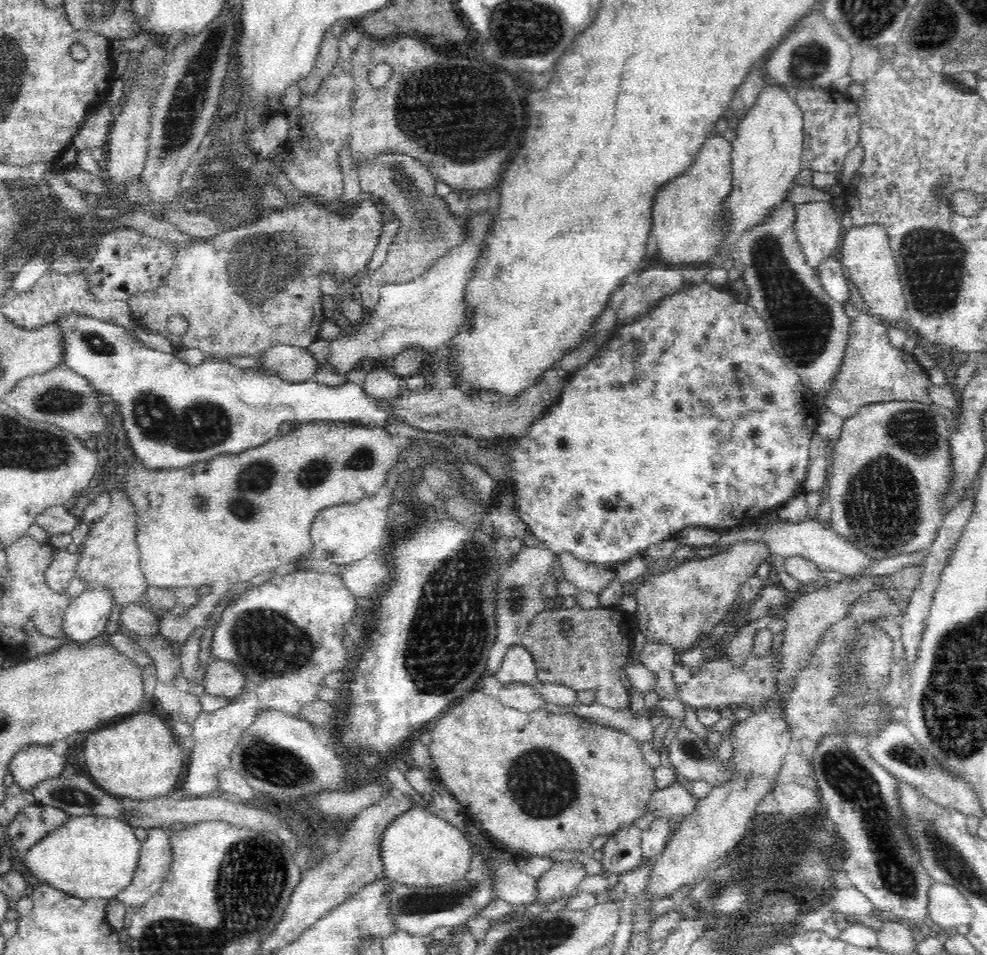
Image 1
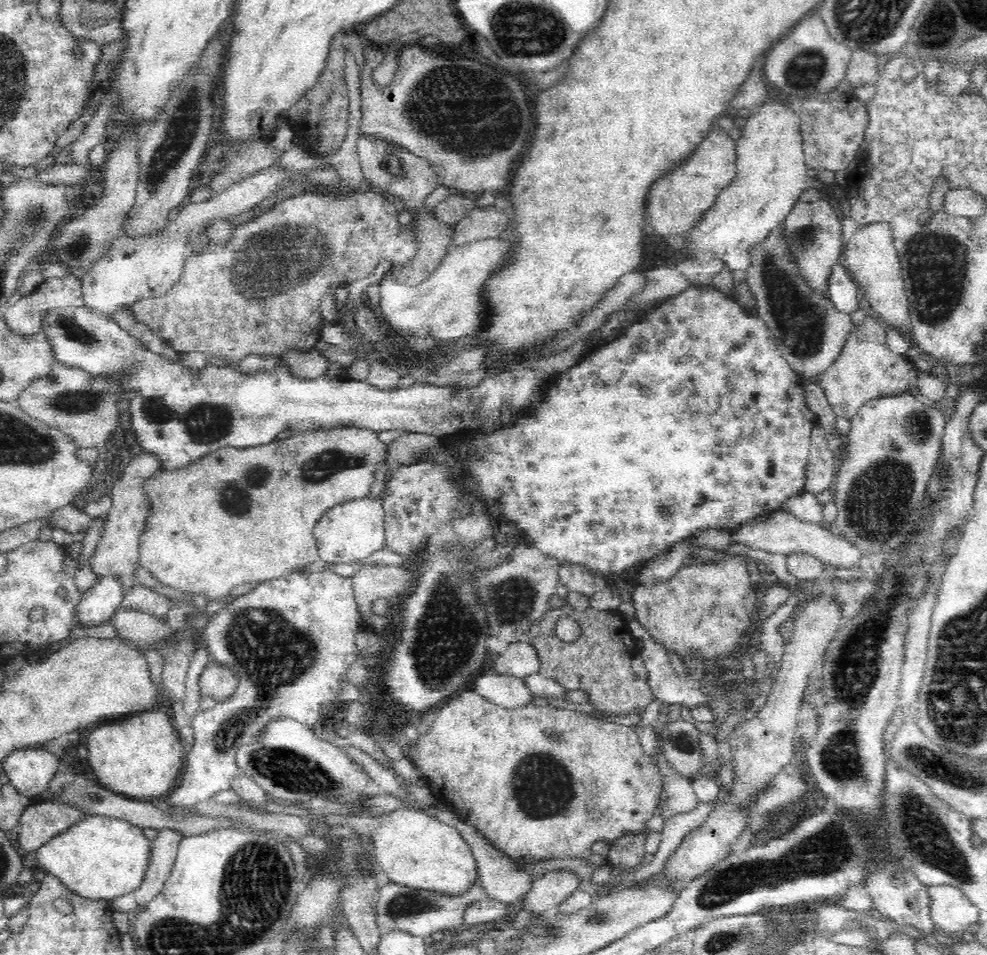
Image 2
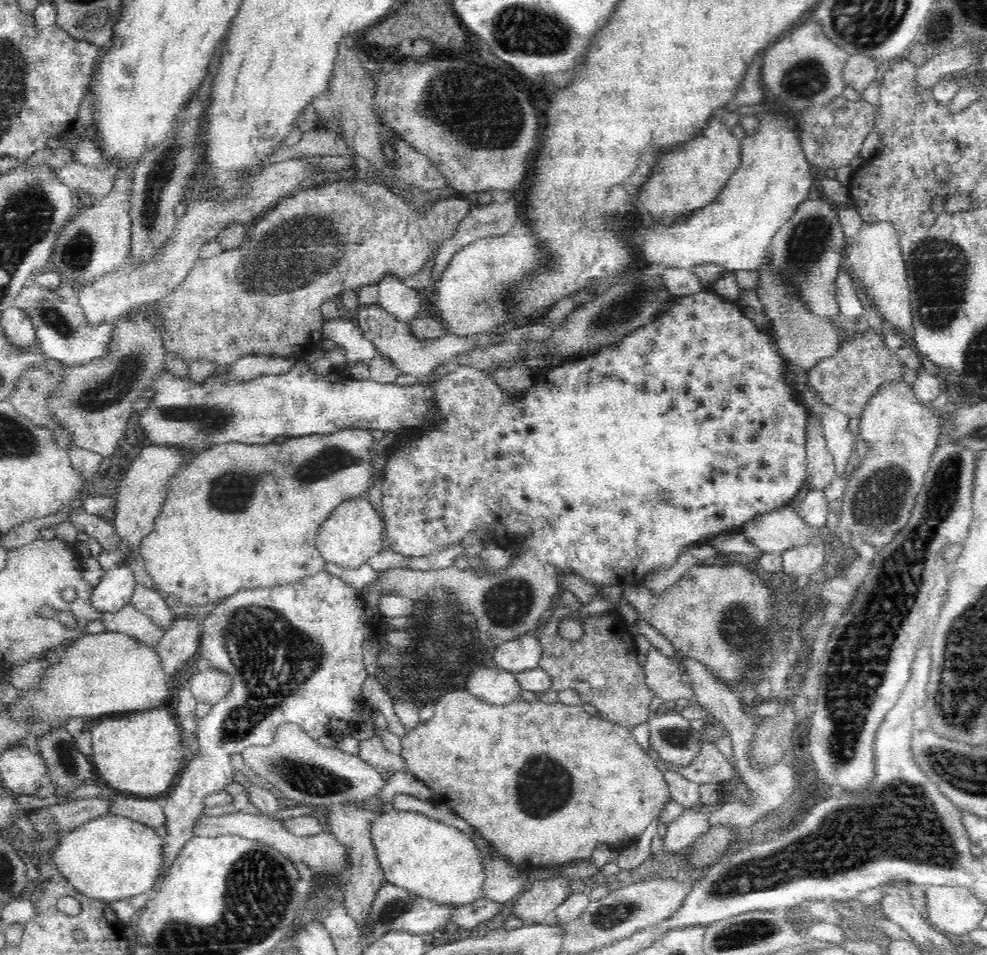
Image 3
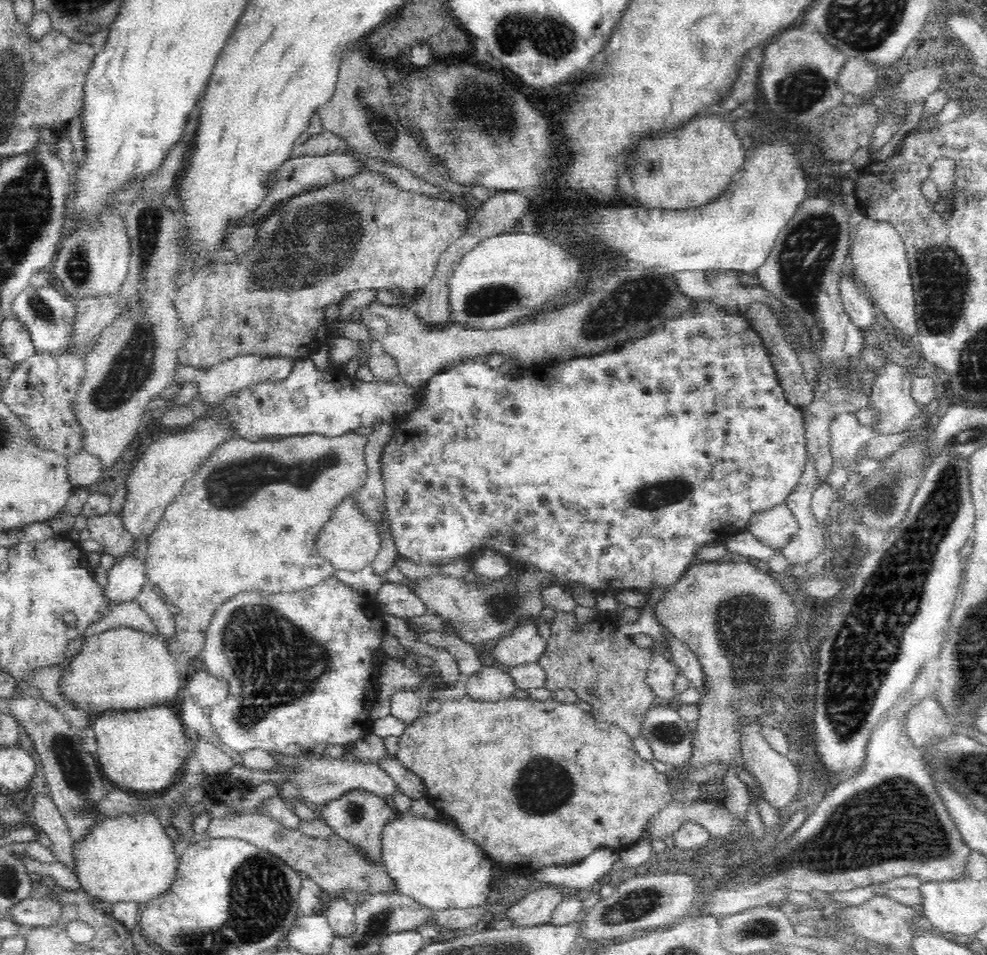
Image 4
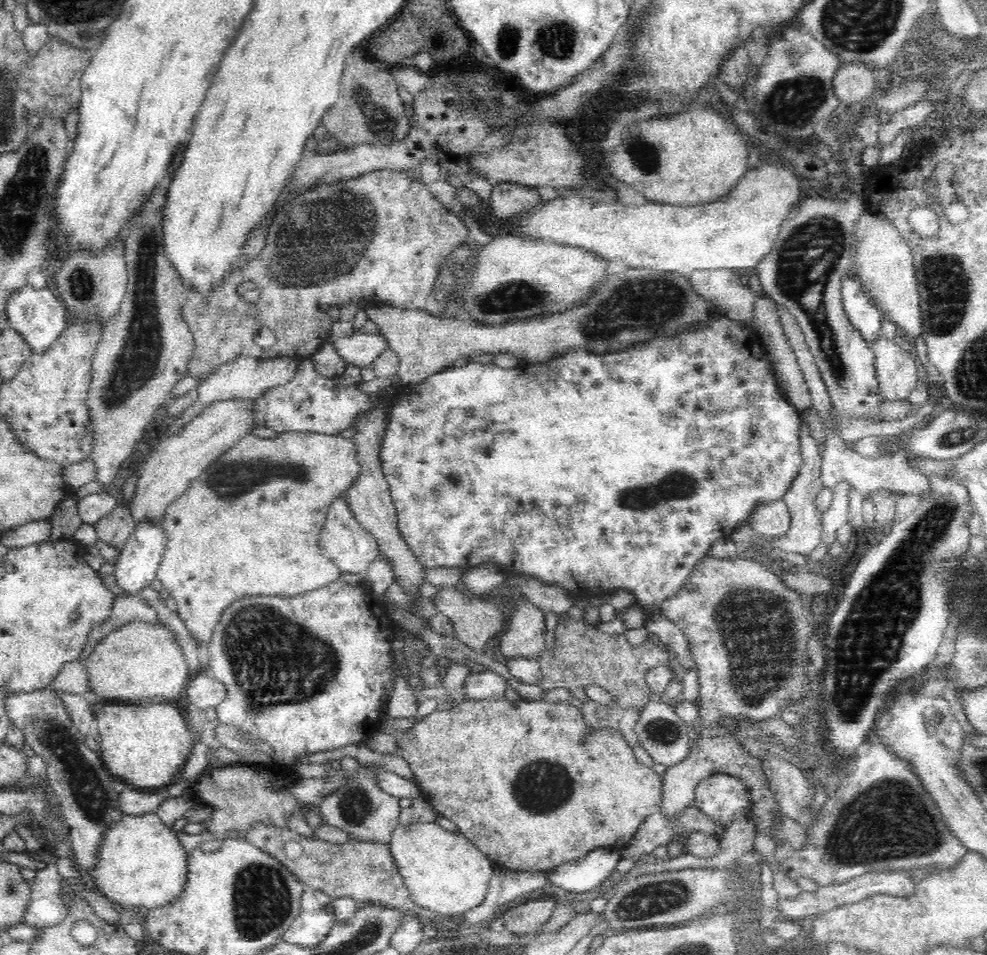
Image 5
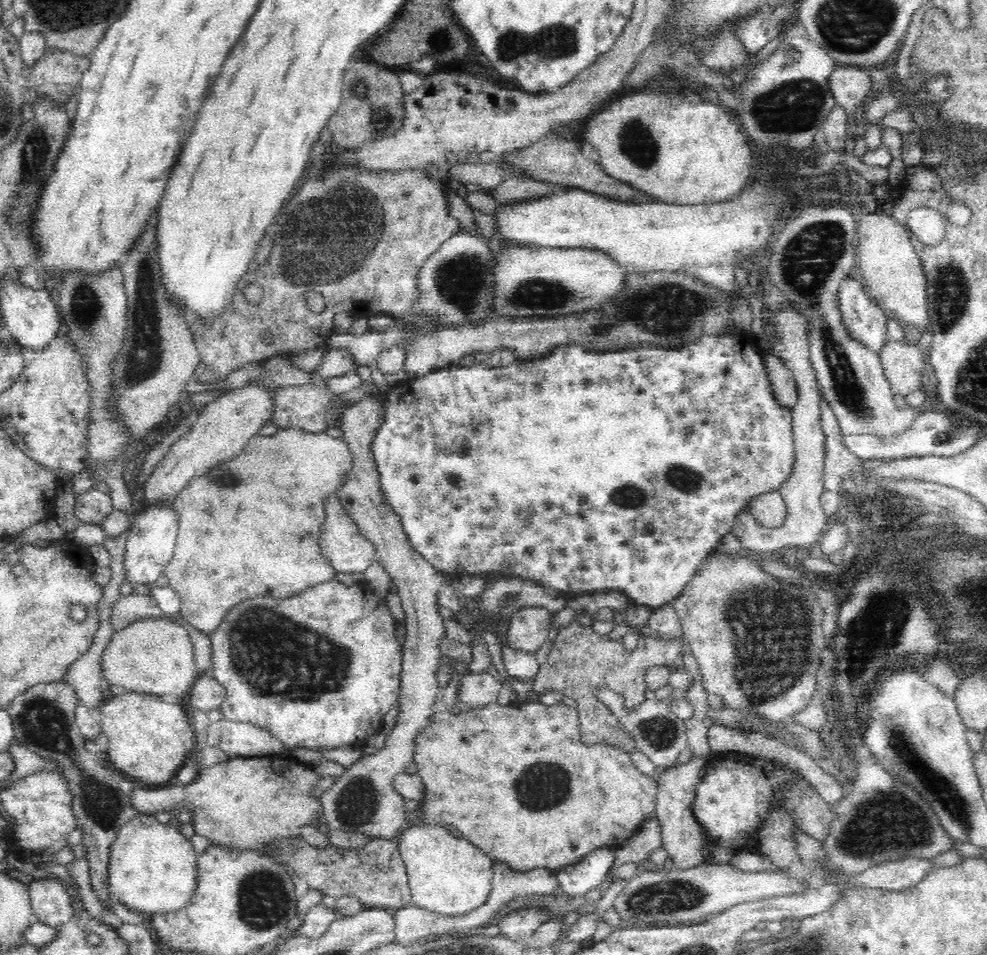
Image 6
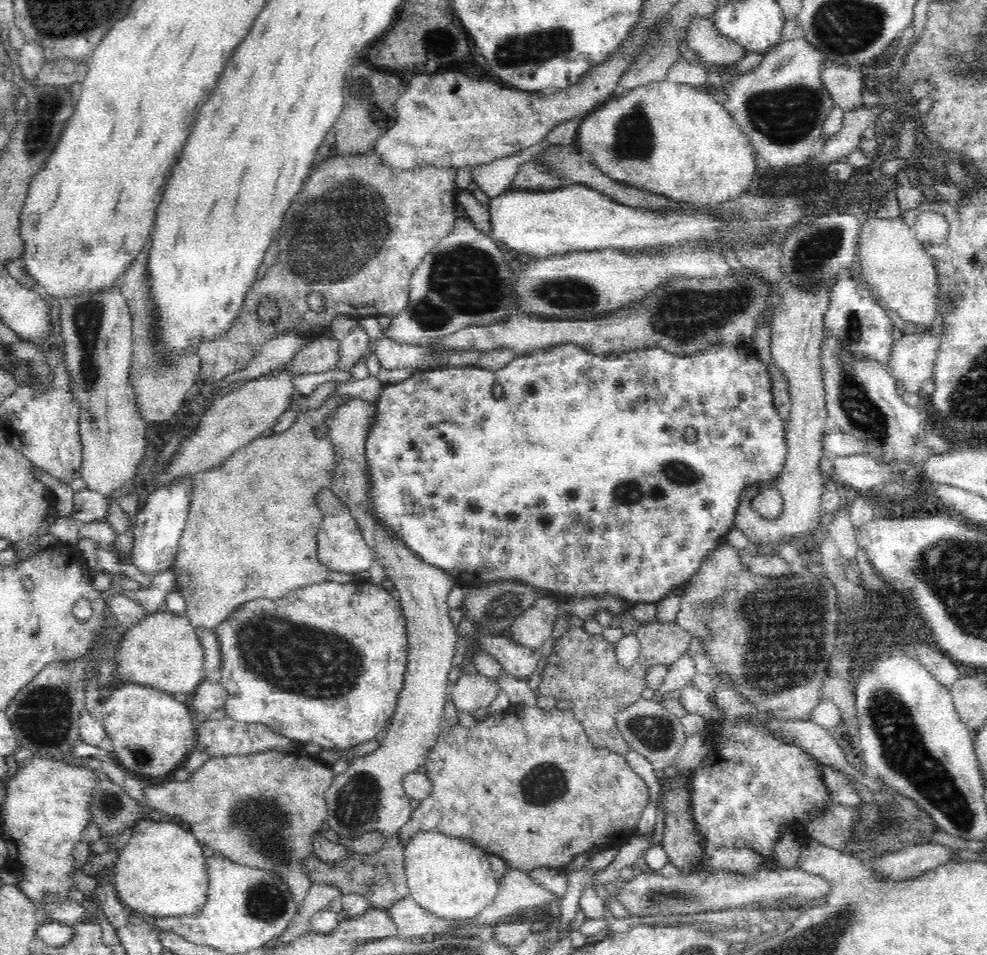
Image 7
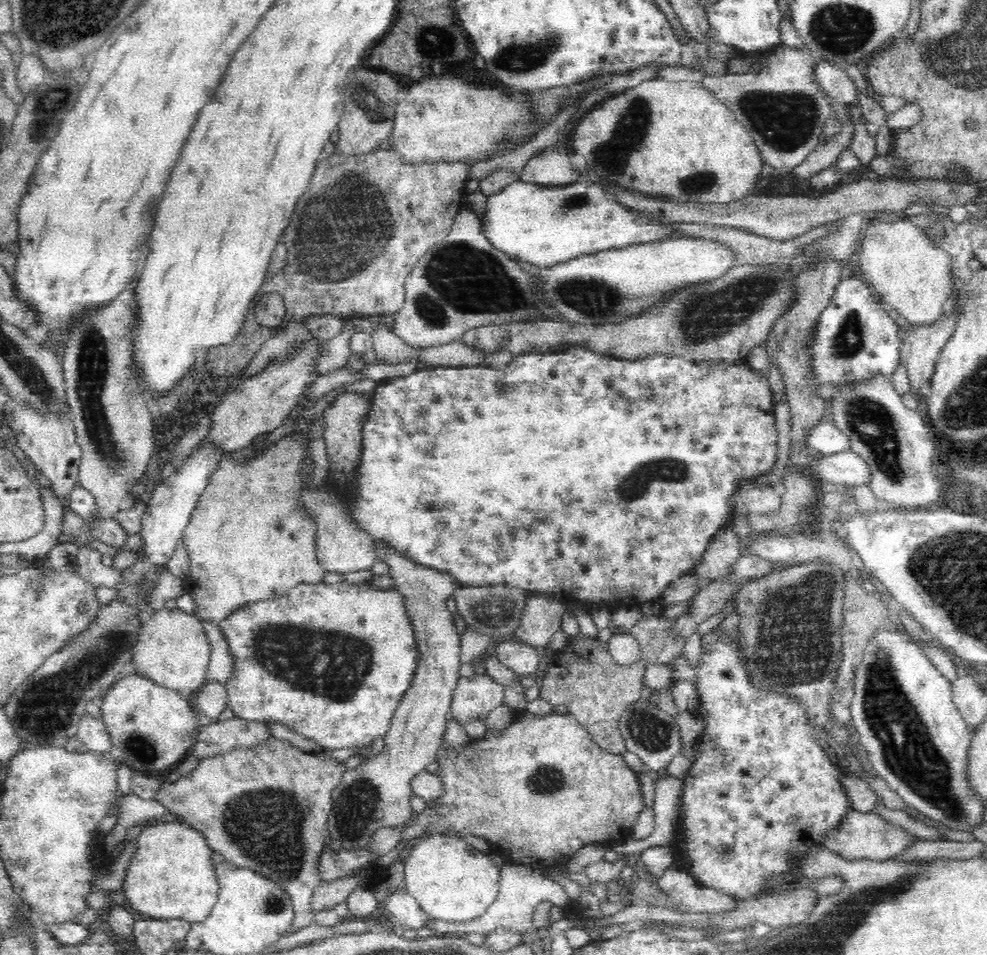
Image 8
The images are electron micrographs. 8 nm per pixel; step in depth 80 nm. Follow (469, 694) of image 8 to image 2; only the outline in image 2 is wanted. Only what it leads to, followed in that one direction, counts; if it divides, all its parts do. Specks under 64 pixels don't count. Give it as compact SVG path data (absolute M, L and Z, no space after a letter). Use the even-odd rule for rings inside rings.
M494 669L481 673L474 682L473 690L506 709L534 705L535 694L528 689L526 681L496 674Z

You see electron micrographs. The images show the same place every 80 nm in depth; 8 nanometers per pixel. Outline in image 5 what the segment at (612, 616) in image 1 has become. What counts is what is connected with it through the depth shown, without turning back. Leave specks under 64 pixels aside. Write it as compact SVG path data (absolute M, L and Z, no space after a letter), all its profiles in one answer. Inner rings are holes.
M567 613L556 619L554 646L543 651L538 658L542 669L540 686L545 692L554 688L566 688L572 697L582 701L582 712L588 725L614 727L631 747L638 744L636 724L642 717L643 709L652 702L653 690L648 686L646 674L657 664L668 663L672 655L665 646L655 639L642 645L632 645L624 634L607 634L600 629L600 623L588 624L576 620ZM596 685L610 695L612 702L600 704L588 698L585 688Z

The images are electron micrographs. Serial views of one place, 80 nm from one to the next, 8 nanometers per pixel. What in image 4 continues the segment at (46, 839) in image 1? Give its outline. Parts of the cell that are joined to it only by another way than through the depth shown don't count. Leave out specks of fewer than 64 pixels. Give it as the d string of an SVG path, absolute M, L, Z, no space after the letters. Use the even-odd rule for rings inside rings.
M123 814L98 821L83 834L78 842L72 841L74 864L71 871L76 874L80 888L90 896L96 896L110 904L128 901L144 904L169 887L175 875L178 858L173 849L173 840L166 834L164 827L153 814Z

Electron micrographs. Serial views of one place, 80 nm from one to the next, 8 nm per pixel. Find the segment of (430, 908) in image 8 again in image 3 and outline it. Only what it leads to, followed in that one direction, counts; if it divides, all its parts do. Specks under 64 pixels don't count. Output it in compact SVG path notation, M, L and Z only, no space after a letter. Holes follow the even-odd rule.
M392 808L371 820L369 838L386 882L440 903L458 906L484 897L481 855L472 839L460 829L418 812Z

